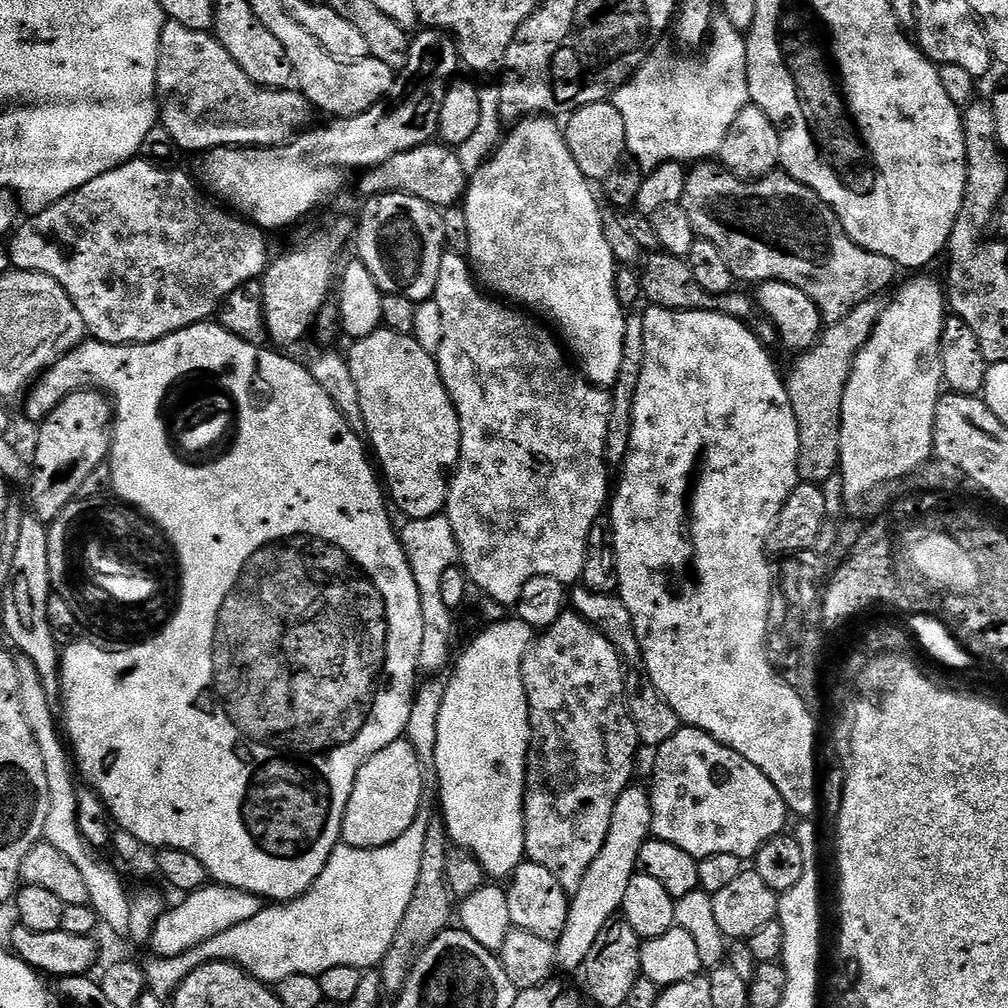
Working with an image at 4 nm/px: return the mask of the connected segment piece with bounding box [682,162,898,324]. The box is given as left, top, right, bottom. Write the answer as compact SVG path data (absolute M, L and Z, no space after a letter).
M700 162L689 167L687 173L686 190L682 203L690 218L690 226L696 231L699 239L714 242L714 246L718 246L718 250L722 250L722 258L726 258L726 266L730 266L730 274L734 274L734 278L738 282L749 280L752 286L759 286L766 280L777 280L786 282L790 286L798 286L798 290L802 290L802 294L806 294L806 298L810 298L810 302L814 302L814 306L818 306L821 321L837 324L842 318L846 318L846 314L850 314L850 310L854 310L854 306L858 306L858 302L866 302L870 298L884 294L884 291L891 286L892 279L898 275L897 266L894 262L890 262L890 258L882 258L882 254L874 254L854 243L850 234L846 234L846 230L842 230L842 222L838 222L834 210L830 210L830 206L826 206L826 202L822 202L822 198L818 198L818 194L814 194L814 190L810 190L805 184L798 182L783 170L771 172L769 176L763 176L760 180L739 180L733 172L728 171L719 163Z

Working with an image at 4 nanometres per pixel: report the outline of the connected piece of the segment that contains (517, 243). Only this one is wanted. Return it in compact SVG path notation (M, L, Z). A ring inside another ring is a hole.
M537 114L531 118L519 121L509 132L512 133L509 136L507 133L501 139L496 151L493 152L489 160L477 172L471 173L468 190L464 193L462 201L462 207L466 214L466 226L470 226L470 246L468 247L467 255L470 257L470 264L474 269L475 279L489 293L495 294L497 297L503 298L513 305L523 306L529 313L535 314L537 317L547 321L562 337L567 351L571 353L574 360L574 355L576 355L577 361L575 360L575 363L578 365L582 375L590 383L596 385L597 388L611 390L615 388L618 382L618 370L622 370L622 346L624 345L624 335L626 334L626 326L624 325L626 308L625 305L618 302L618 294L616 293L618 265L614 254L610 250L610 245L606 243L606 234L602 234L601 201L598 199L598 196L598 201L596 201L596 196L592 193L593 185L584 177L582 170L578 170L578 162L574 162L574 154L570 154L570 146L564 137L564 129L555 119L543 114Z

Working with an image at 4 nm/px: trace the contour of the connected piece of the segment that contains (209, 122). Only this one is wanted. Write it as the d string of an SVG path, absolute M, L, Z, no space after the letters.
M168 20L162 30L162 42L158 50L158 78L156 79L156 99L158 101L158 120L166 130L170 130L170 134L174 137L174 142L178 142L178 146L185 154L203 154L213 148L274 148L281 144L287 144L301 130L309 127L308 119L314 116L314 109L309 104L307 98L298 90L285 90L283 88L263 88L258 86L250 78L246 78L246 70L242 70L242 66L238 66L238 62L234 62L234 58L230 58L230 54L226 54L226 46L222 46L216 41L212 32L199 32L198 30L190 30L190 26L182 26L182 22L174 22Z

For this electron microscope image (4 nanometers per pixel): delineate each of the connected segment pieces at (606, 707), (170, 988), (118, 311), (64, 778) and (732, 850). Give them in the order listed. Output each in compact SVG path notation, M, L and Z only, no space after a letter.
M565 610L561 616L548 628L543 629L533 639L532 647L524 655L522 662L522 682L528 699L528 721L532 727L532 742L528 750L528 777L524 780L524 855L538 866L550 870L562 890L570 894L576 893L582 886L582 878L586 878L586 870L594 866L594 858L598 858L602 846L606 846L606 834L610 834L610 818L614 818L616 799L633 783L632 775L636 772L636 751L641 751L642 745L638 738L636 723L632 717L629 697L624 697L625 665L620 658L620 652L594 626L577 612Z
M418 818L410 826L410 830L402 834L402 838L381 848L351 848L343 842L337 844L322 874L318 874L308 891L303 892L297 900L266 906L261 912L254 914L250 922L242 922L242 926L234 926L231 930L222 930L218 938L210 938L210 942L186 954L147 961L149 989L156 996L171 997L192 971L198 966L209 964L211 960L227 960L229 964L245 968L254 978L269 986L279 984L282 978L290 978L290 974L320 977L326 970L334 970L334 966L375 969L384 961L386 950L390 950L390 942L394 942L394 934L398 934L398 926L402 926L406 906L410 906L410 898L414 898L414 886L418 886L418 870L422 870L422 845L426 843L427 829L428 820Z
M139 158L130 159L122 166L94 178L94 182L86 182L86 186L66 194L66 198L54 202L46 210L29 215L27 219L11 233L12 244L7 245L13 269L17 272L37 272L46 274L46 278L54 278L54 282L58 282L58 286L66 290L70 302L74 302L78 314L82 314L87 335L93 340L101 340L104 344L149 344L183 328L211 321L219 313L224 299L234 294L234 290L238 290L246 282L260 280L264 269L270 263L268 240L264 237L267 235L255 224L245 223L239 215L225 210L219 203L209 199L198 187L195 179L189 173L187 176L184 170L150 166L150 162Z
M20 658L18 659L18 686L22 690L22 710L24 713L28 716L28 721L30 722L30 726L34 730L34 738L38 742L38 746L42 750L42 762L44 765L46 765L46 778L50 782L50 814L46 818L46 830L44 831L44 840L49 844L50 846L54 846L54 850L59 850L60 853L66 854L66 858L70 858L70 862L74 862L74 866L78 866L78 870L82 874L83 880L86 881L86 890L88 891L88 903L92 905L92 908L94 911L97 912L100 916L100 922L101 925L106 929L109 928L110 931L113 932L116 936L124 936L129 932L130 935L134 936L138 943L147 945L149 941L152 939L152 929L155 928L157 922L160 921L160 916L163 915L163 913L166 911L166 903L164 904L164 900L162 897L159 896L156 892L144 892L141 894L140 897L137 898L136 901L133 902L130 897L128 897L128 892L126 889L124 889L124 880L122 877L119 876L118 873L115 872L114 869L111 868L110 865L107 864L106 861L103 860L103 855L98 854L97 849L93 848L91 844L88 844L86 842L86 838L82 834L82 830L78 826L78 798L76 797L76 793L78 791L78 784L75 784L74 781L72 781L72 772L74 776L74 764L73 761L70 759L70 752L69 749L66 747L65 741L62 739L60 741L60 736L58 733L56 733L56 724L58 728L58 720L56 717L56 720L54 717L52 717L52 712L54 712L54 705L49 702L49 700L46 698L46 689L42 686L42 678L38 678L38 670L34 668L32 663L26 659Z
M682 726L661 748L655 749L656 761L652 764L652 836L662 842L671 842L686 850L686 854L697 860L710 854L734 854L740 860L747 861L770 842L770 838L785 831L784 823L790 820L790 813L782 794L774 790L774 782L754 766L746 762L742 754L722 746L718 738L706 734L697 728Z

